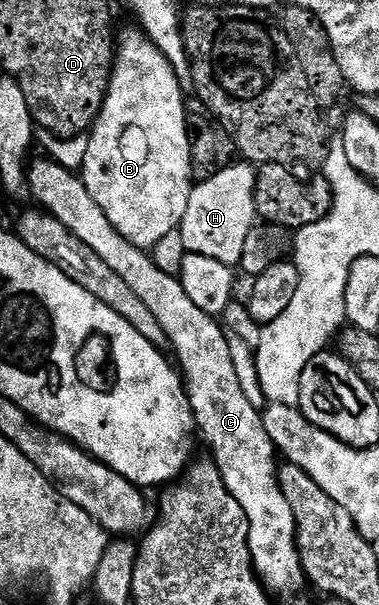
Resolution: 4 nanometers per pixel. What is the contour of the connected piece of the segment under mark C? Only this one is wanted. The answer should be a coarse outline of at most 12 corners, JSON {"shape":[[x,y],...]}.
{"shape":[[56,159],[31,196],[150,307],[246,511],[257,574],[302,588],[278,450],[213,314],[114,231]]}

